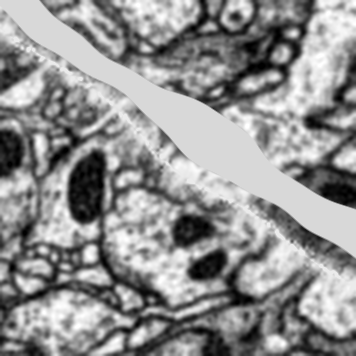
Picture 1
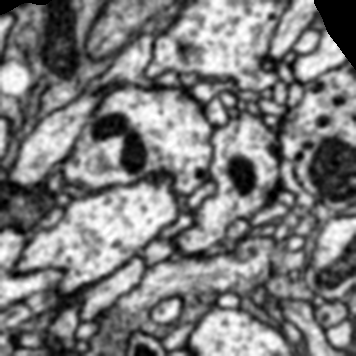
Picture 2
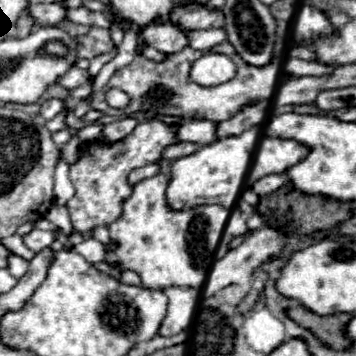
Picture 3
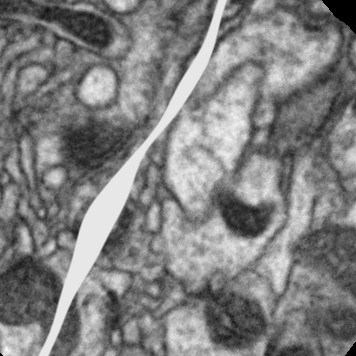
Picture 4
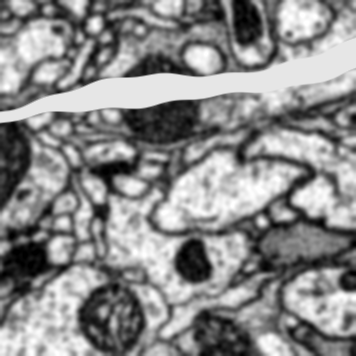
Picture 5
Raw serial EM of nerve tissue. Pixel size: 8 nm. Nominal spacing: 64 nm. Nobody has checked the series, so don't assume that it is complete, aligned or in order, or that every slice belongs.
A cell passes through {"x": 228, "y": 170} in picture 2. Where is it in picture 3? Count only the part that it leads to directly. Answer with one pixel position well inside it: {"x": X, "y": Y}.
{"x": 101, "y": 174}

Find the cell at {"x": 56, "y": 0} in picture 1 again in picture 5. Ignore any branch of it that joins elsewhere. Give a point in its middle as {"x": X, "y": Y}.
{"x": 20, "y": 6}

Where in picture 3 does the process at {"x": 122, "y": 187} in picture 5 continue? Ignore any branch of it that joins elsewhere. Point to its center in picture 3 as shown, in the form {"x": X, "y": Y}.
{"x": 151, "y": 170}

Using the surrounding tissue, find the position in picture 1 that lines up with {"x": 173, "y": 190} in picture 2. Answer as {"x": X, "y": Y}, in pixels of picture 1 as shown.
{"x": 154, "y": 196}

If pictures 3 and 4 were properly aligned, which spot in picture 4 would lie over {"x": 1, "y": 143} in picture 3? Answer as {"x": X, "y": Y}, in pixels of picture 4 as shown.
{"x": 24, "y": 295}

